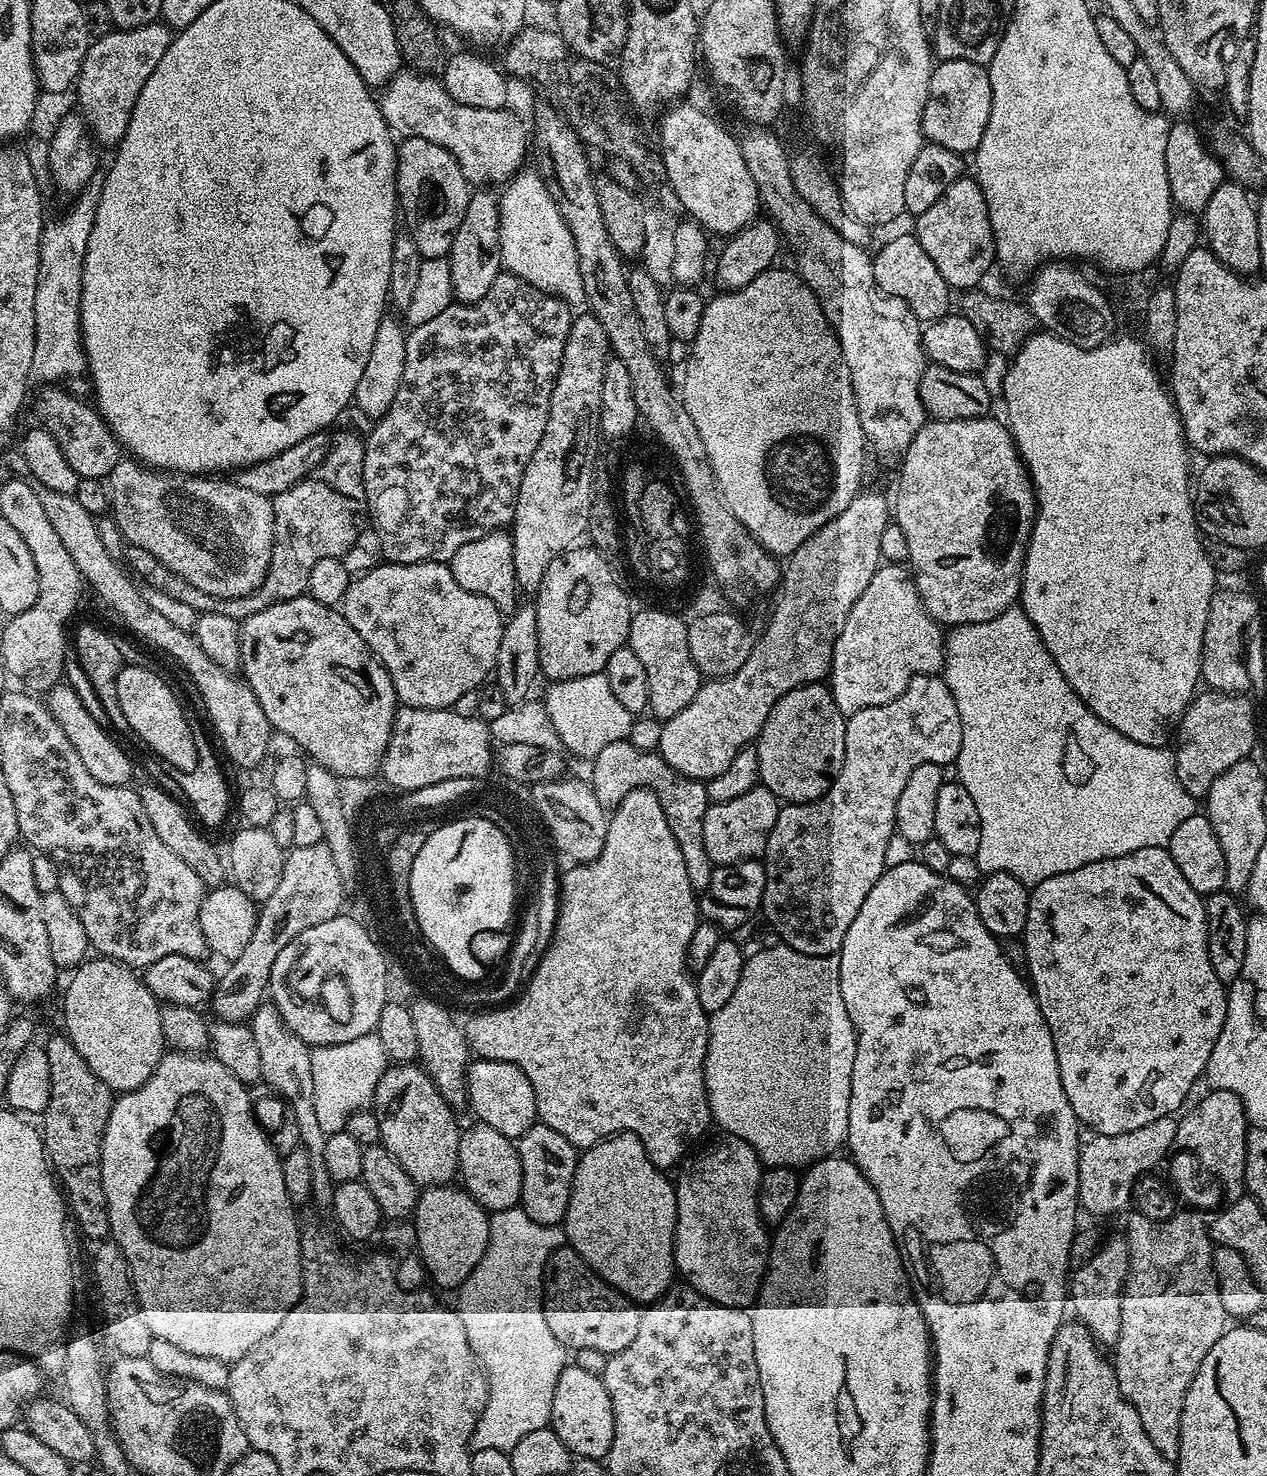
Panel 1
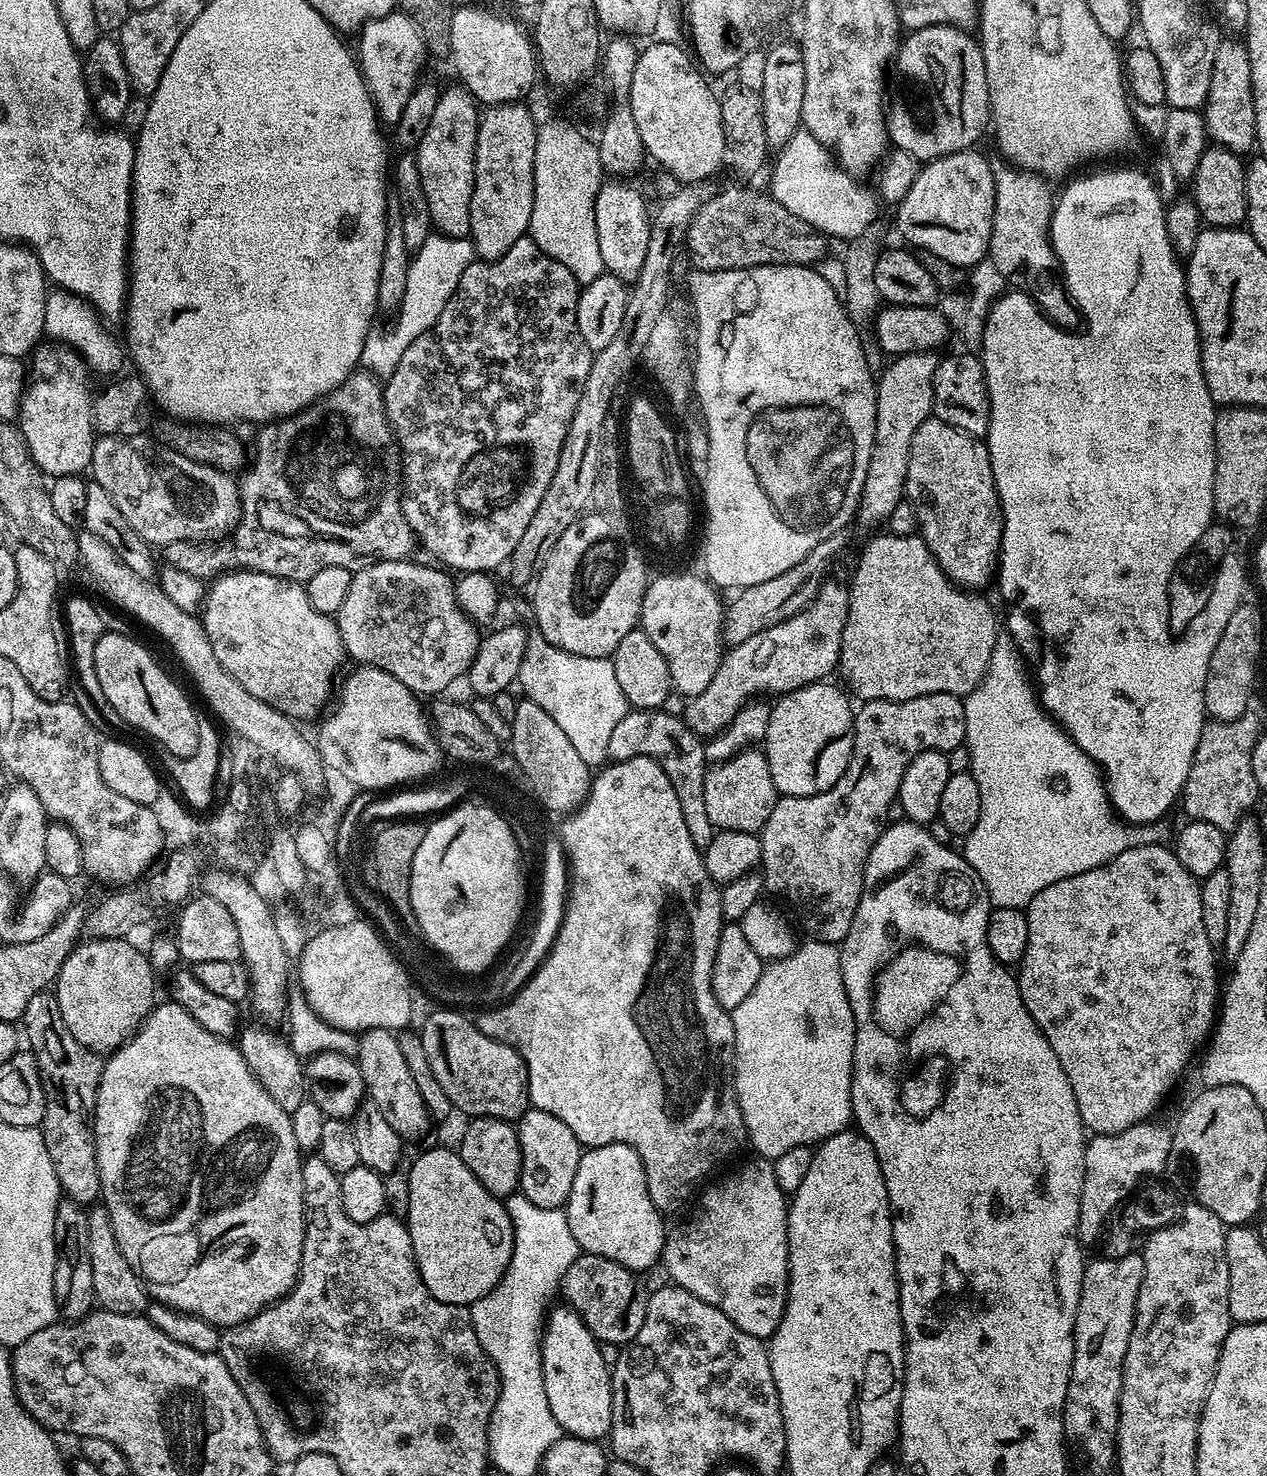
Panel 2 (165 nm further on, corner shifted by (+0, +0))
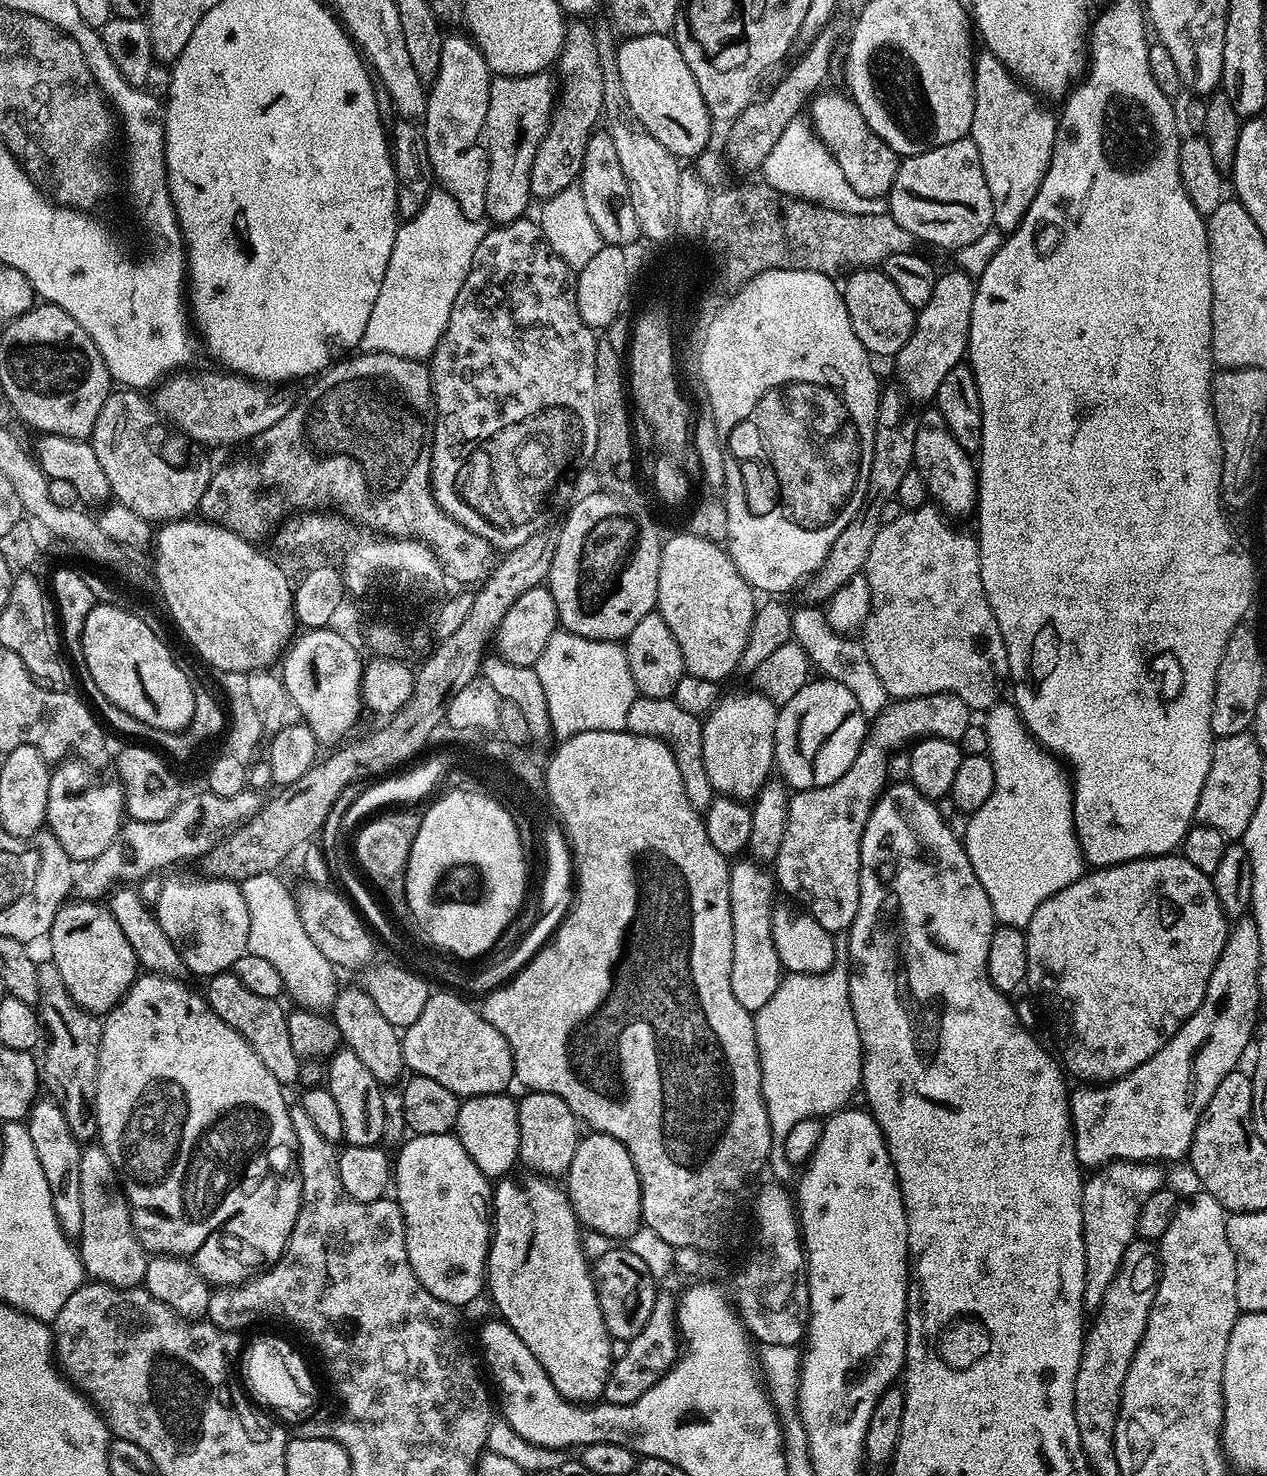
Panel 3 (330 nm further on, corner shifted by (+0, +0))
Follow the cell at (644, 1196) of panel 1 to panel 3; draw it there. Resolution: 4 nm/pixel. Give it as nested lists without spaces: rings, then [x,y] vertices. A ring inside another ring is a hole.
[[[589,1131],[581,1135],[574,1150],[574,1162],[566,1173],[566,1191],[577,1220],[587,1231],[606,1234],[620,1242],[636,1233],[641,1227],[642,1202],[638,1170],[622,1142],[610,1138],[605,1132]]]

